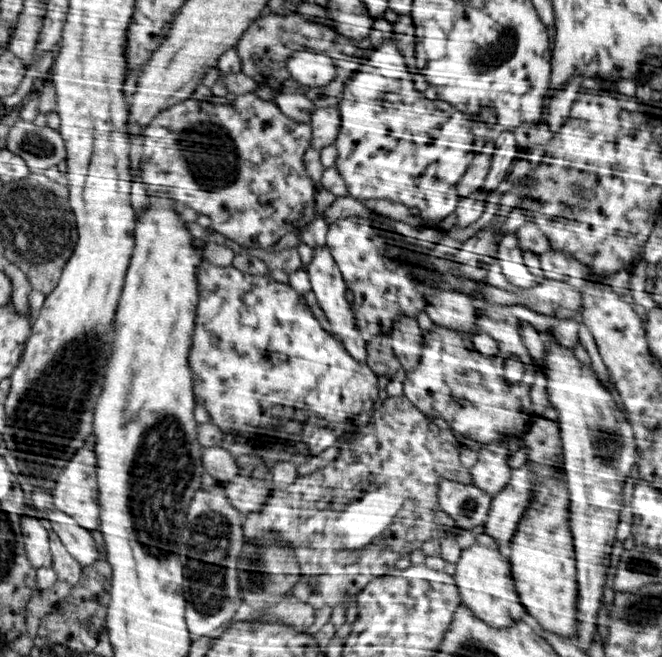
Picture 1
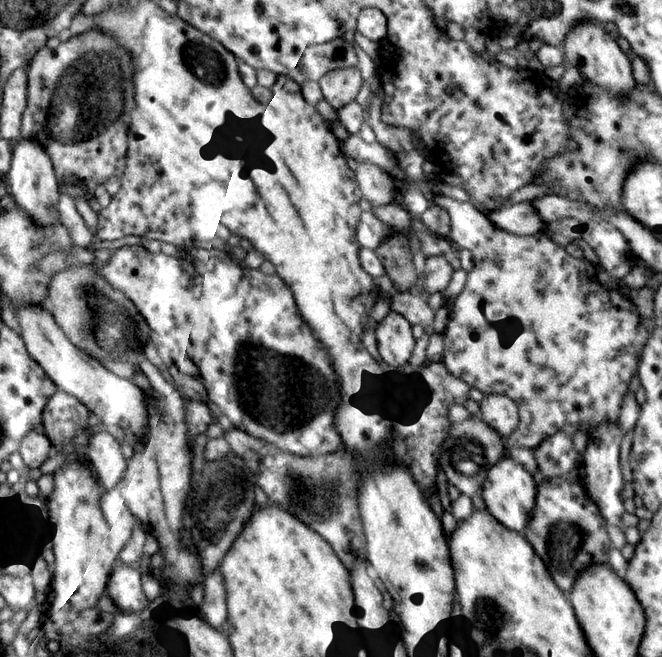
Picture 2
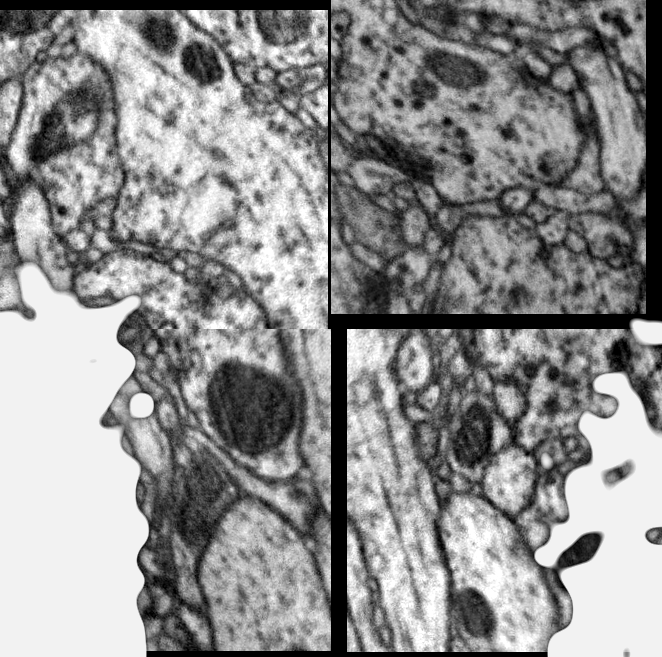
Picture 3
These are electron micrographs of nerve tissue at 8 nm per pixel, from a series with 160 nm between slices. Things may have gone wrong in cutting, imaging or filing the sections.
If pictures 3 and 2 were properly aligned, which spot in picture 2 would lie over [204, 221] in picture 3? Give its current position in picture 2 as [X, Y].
[202, 222]

